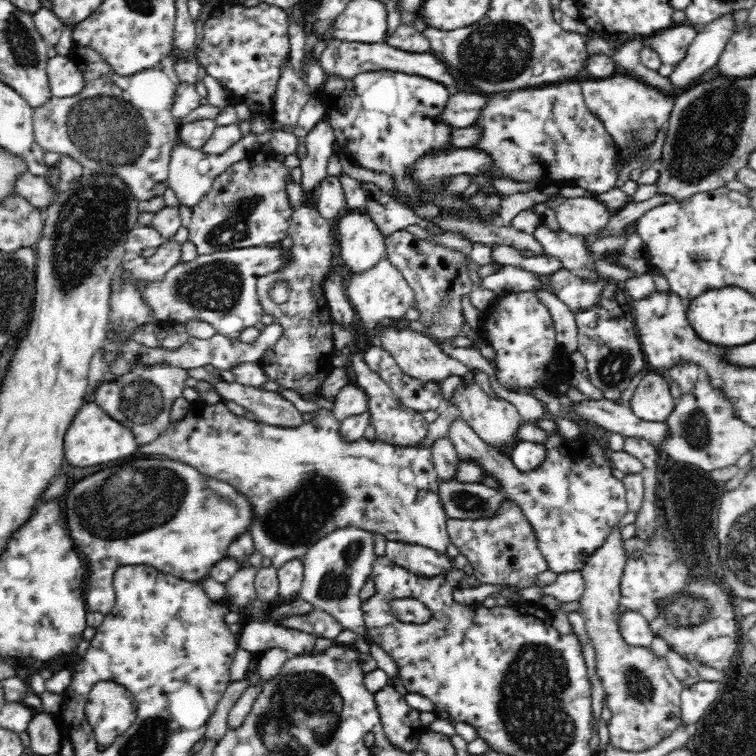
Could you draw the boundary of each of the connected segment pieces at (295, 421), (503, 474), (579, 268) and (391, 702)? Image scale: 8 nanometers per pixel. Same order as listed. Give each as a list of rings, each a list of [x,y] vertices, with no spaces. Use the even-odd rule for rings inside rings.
[[[204,367],[189,369],[189,376],[196,380],[211,382],[217,388],[221,398],[225,401],[234,400],[236,404],[255,414],[259,423],[292,428],[305,422],[302,413],[294,407],[294,404],[276,391],[244,386],[236,381],[218,381]]]
[[[462,418],[454,420],[450,425],[449,438],[455,446],[460,461],[472,461],[478,467],[486,471],[485,476],[491,476],[498,480],[500,488],[506,492],[505,498],[514,501],[517,508],[525,517],[525,520],[533,528],[537,539],[537,548],[540,550],[548,571],[557,575],[566,572],[582,571],[589,562],[590,556],[602,547],[614,527],[618,526],[621,519],[629,512],[626,502],[626,489],[623,482],[612,475],[612,466],[606,458],[606,451],[612,451],[608,443],[608,433],[603,434],[602,428],[592,420],[574,420],[578,427],[576,438],[564,438],[559,432],[550,433],[548,440],[544,442],[546,458],[540,466],[534,470],[522,472],[509,457],[500,454],[490,445],[487,445]]]
[[[543,221],[533,235],[542,245],[545,254],[556,256],[562,266],[572,271],[572,274],[584,280],[598,280],[598,273],[590,269],[595,258],[582,237],[568,234],[561,228],[557,231],[551,230]]]
[[[391,684],[374,696],[386,739],[394,749],[410,755],[419,748],[420,736],[428,730],[420,721],[421,712],[411,708]]]

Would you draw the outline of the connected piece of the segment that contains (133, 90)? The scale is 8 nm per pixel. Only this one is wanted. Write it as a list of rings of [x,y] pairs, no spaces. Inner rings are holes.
[[[76,43],[67,58],[84,73],[84,89],[78,95],[66,99],[52,98],[44,106],[33,110],[32,133],[36,145],[48,152],[70,156],[86,172],[118,177],[138,201],[163,196],[169,187],[171,152],[178,142],[182,143],[178,138],[181,123],[171,112],[180,83],[175,72],[175,58],[166,58],[153,68],[130,76],[118,75],[94,50]]]

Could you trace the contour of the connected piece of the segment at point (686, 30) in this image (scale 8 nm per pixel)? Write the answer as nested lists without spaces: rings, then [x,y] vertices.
[[[684,22],[680,25],[672,25],[668,29],[659,31],[654,35],[647,36],[647,45],[659,55],[662,64],[676,67],[676,64],[679,64],[686,57],[687,49],[696,36],[698,36],[698,31],[692,28],[690,24]]]

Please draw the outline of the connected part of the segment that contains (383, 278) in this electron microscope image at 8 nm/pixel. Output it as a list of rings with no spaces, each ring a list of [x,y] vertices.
[[[386,256],[369,271],[360,275],[352,274],[350,280],[346,281],[345,289],[355,315],[359,315],[358,322],[362,322],[364,328],[398,322],[405,317],[409,309],[415,308],[414,291]]]

